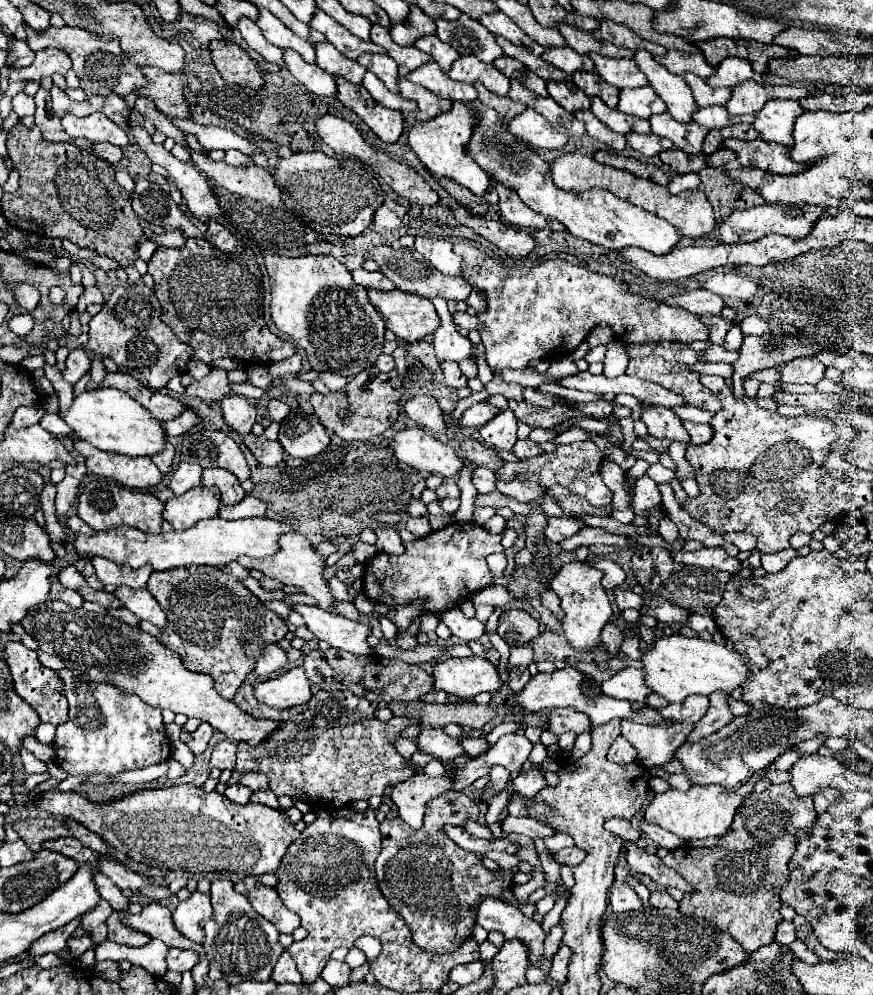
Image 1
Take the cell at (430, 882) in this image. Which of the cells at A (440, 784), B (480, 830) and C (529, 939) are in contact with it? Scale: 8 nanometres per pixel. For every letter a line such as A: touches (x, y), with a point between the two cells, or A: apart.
A: touches (424, 813)
B: touches (472, 820)
C: touches (482, 901)

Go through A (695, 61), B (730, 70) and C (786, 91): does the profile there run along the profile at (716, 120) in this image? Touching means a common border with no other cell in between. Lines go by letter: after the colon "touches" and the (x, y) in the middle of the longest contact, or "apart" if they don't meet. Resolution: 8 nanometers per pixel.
A: apart
B: apart
C: touches (728, 111)

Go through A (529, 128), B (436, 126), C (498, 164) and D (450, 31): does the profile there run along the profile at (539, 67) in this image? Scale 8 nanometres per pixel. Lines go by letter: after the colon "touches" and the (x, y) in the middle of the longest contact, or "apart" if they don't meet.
A: apart
B: apart
C: apart
D: touches (499, 45)

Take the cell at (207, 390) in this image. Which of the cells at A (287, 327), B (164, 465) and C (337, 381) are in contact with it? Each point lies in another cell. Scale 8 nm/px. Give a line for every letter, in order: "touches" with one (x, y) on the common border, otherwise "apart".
A: apart
B: apart
C: apart

